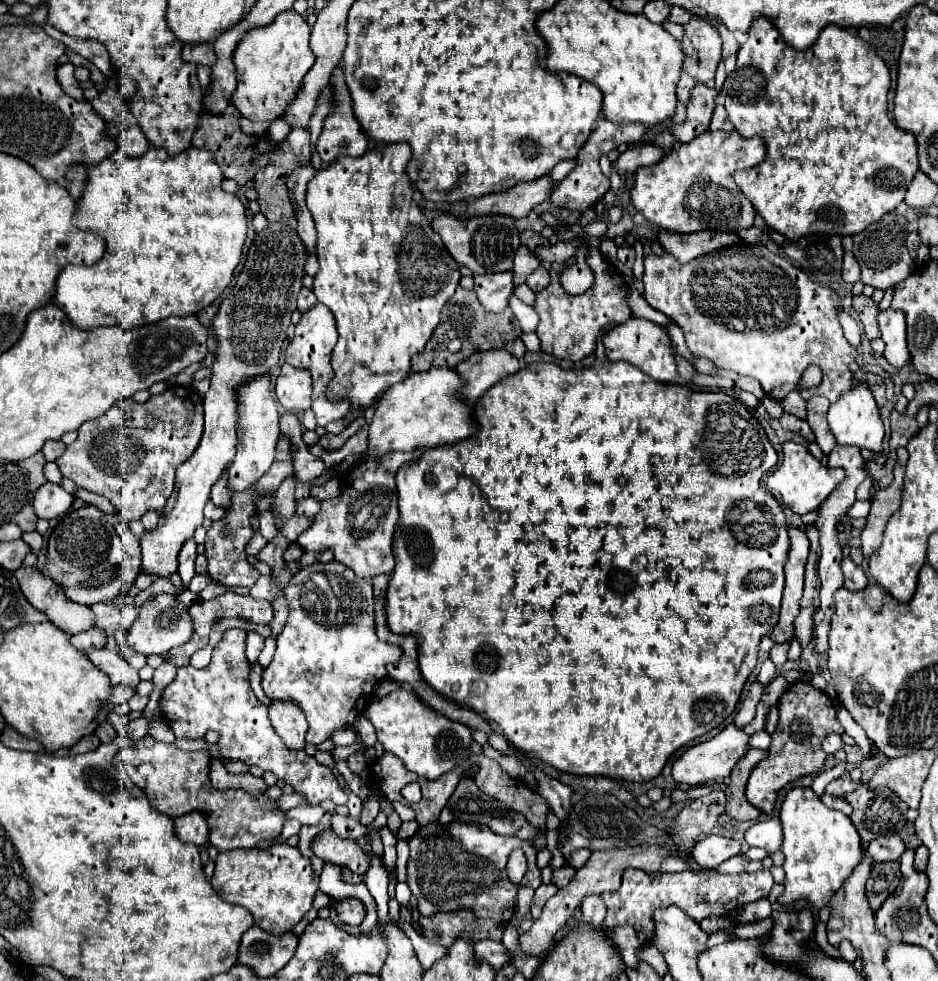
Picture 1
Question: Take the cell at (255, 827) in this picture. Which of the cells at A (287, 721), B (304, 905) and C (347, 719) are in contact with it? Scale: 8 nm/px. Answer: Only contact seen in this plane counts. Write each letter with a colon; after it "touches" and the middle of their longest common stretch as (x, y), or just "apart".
A: apart
B: touches (237, 848)
C: apart

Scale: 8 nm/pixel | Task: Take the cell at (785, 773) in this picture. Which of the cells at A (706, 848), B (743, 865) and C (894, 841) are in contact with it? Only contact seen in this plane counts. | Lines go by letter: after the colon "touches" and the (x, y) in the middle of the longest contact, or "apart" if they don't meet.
A: apart
B: apart
C: apart

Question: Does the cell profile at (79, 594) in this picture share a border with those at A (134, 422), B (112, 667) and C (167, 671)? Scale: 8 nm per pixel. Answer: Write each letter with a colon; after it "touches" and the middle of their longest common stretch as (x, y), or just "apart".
A: touches (121, 517)
B: apart
C: apart

